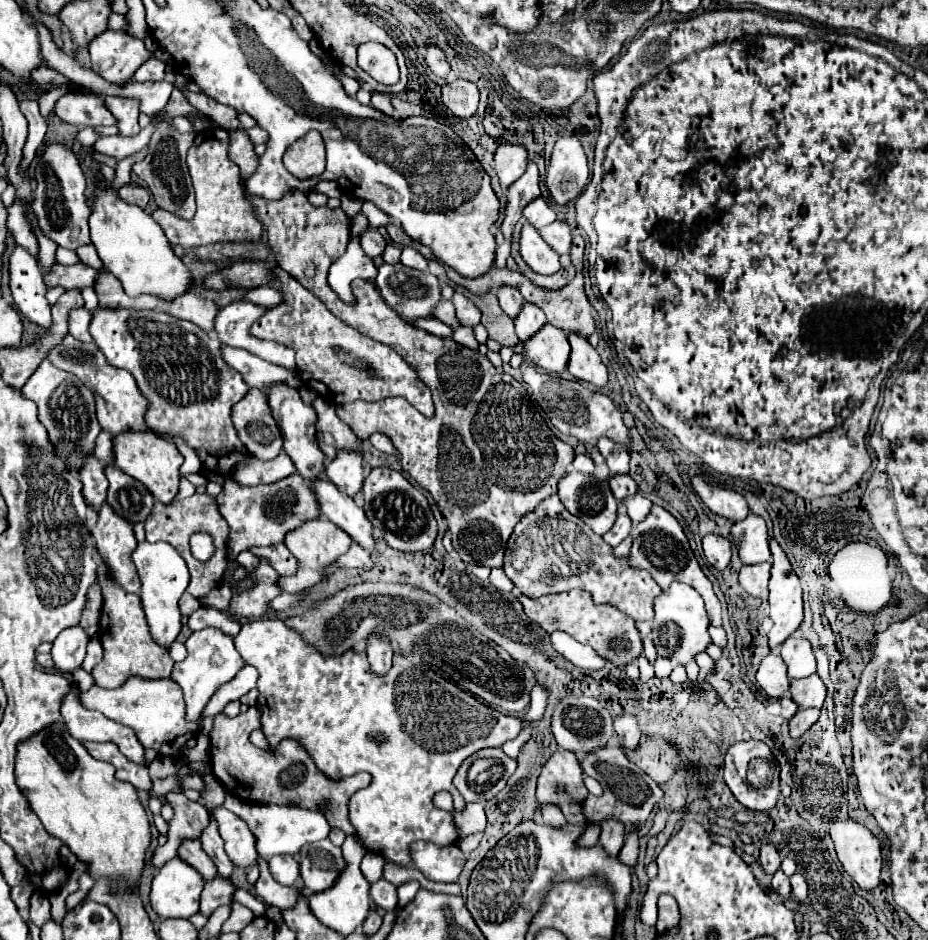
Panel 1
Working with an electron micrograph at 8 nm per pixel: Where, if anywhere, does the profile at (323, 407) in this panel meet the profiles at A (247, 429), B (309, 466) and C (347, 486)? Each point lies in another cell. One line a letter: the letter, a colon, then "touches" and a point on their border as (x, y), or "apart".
A: apart
B: touches (315, 432)
C: touches (340, 451)

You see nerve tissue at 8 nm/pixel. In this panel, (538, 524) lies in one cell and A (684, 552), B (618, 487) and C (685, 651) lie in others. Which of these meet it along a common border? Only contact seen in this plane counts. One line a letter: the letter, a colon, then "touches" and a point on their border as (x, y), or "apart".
A: touches (647, 572)
B: apart
C: touches (654, 606)

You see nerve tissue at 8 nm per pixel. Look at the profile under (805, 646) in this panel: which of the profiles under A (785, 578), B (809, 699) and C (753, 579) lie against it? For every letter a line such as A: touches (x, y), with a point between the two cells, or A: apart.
A: touches (784, 640)
B: touches (804, 676)
C: apart

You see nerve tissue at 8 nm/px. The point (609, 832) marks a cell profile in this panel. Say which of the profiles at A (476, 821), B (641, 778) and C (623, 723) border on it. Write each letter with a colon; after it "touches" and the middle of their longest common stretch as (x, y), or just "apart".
A: apart
B: touches (616, 820)
C: apart

